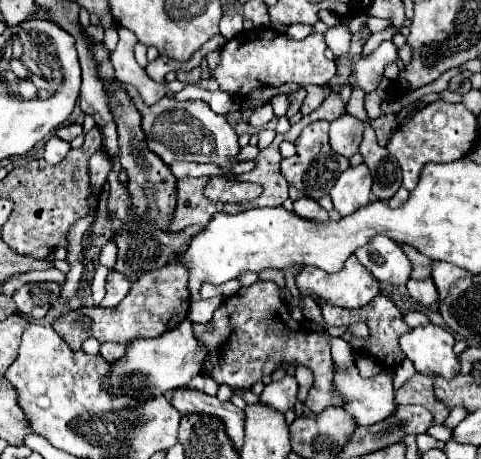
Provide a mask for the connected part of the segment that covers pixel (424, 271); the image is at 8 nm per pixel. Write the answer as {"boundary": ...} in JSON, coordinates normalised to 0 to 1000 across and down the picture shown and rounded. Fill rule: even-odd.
{"boundary":[[[834,534],[842,547],[846,547],[846,560],[854,564],[859,573],[859,595],[854,595],[854,608],[896,608],[896,586],[900,586],[900,569],[884,556],[875,556],[871,547],[863,547],[859,538],[846,538],[846,534]]]}

